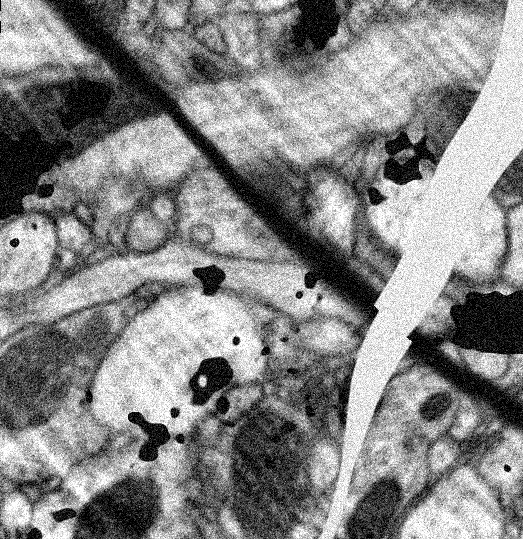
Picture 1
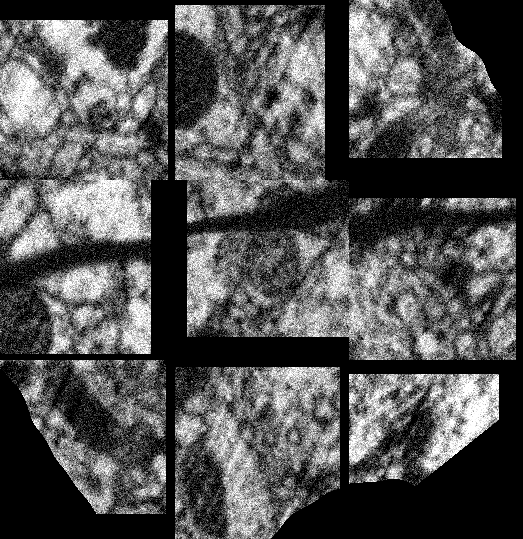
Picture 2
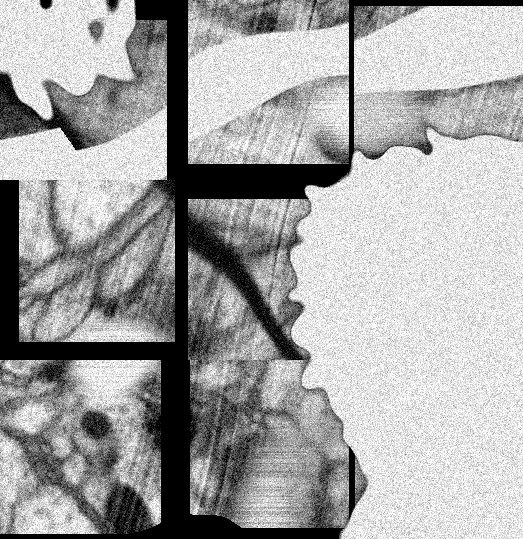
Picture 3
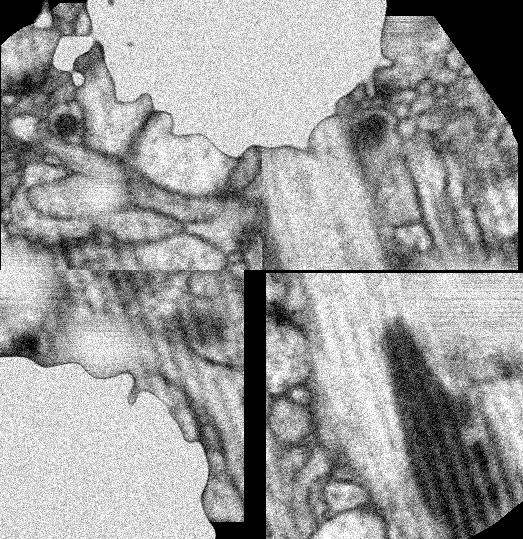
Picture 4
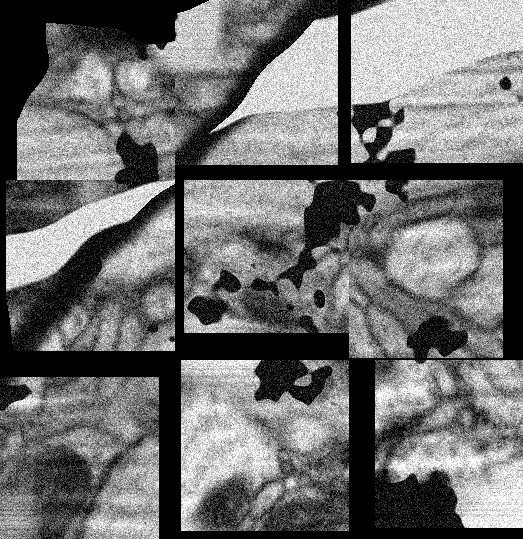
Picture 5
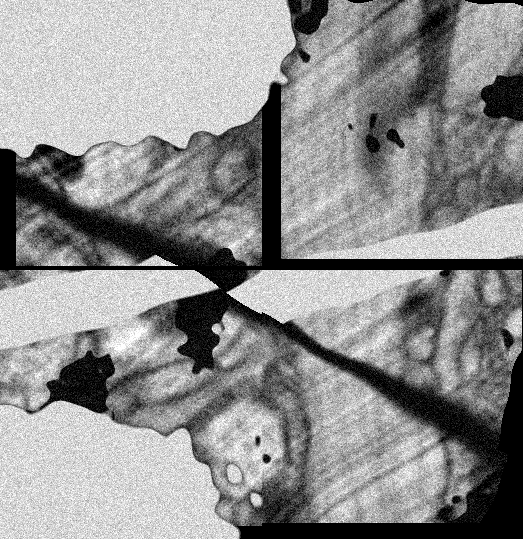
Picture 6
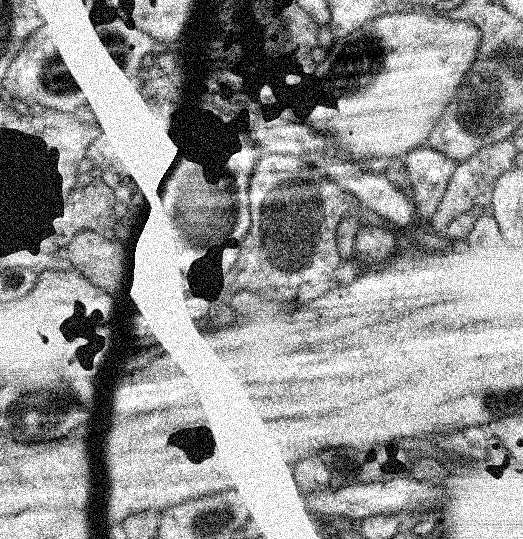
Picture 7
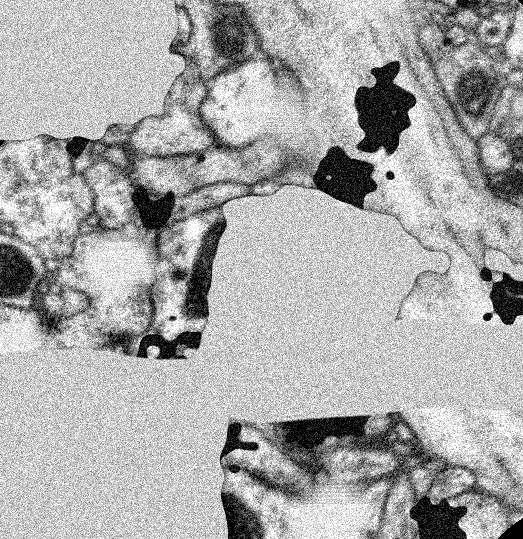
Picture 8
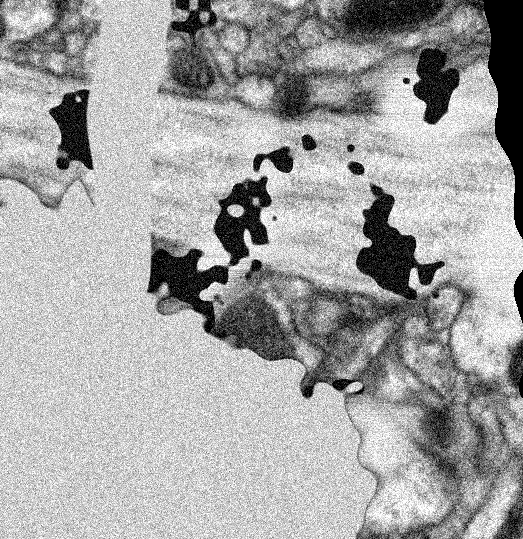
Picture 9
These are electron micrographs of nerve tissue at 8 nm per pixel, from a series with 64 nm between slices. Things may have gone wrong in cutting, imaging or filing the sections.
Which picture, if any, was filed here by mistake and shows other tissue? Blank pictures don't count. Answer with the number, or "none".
2

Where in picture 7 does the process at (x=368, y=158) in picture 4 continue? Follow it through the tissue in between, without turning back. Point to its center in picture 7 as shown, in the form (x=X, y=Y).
(x=138, y=528)

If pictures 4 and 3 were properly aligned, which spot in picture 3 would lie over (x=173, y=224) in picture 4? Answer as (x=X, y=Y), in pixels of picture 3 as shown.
(x=158, y=219)

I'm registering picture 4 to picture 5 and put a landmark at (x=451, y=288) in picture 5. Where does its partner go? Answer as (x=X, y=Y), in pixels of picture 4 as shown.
(x=142, y=150)

